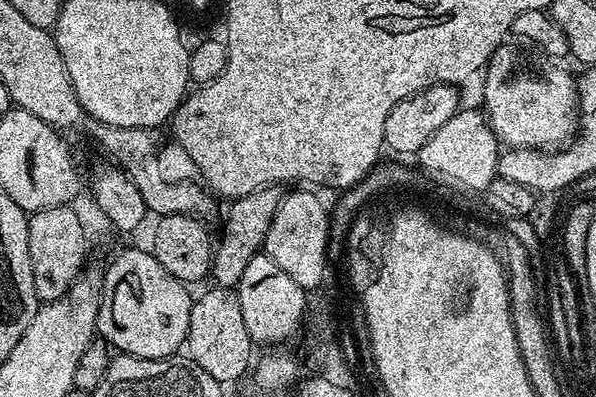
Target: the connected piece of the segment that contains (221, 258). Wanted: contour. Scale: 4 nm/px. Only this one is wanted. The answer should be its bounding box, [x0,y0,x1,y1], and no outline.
[210,187,283,288]

